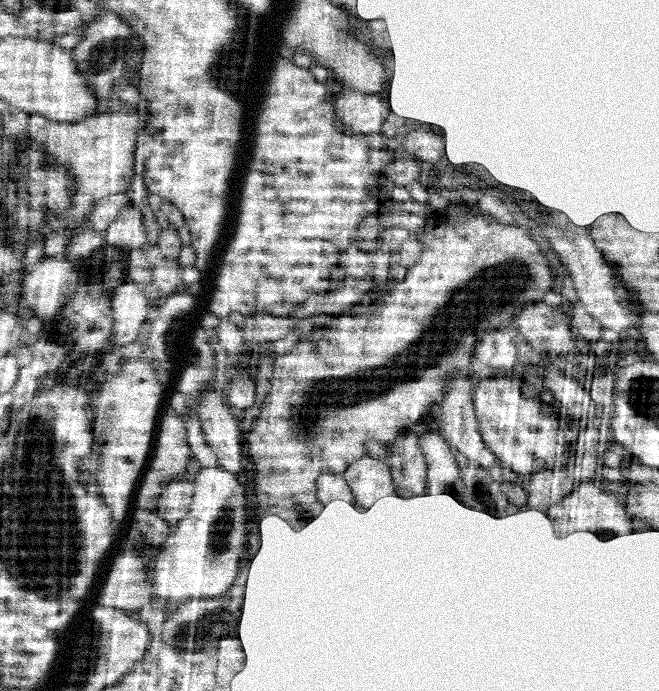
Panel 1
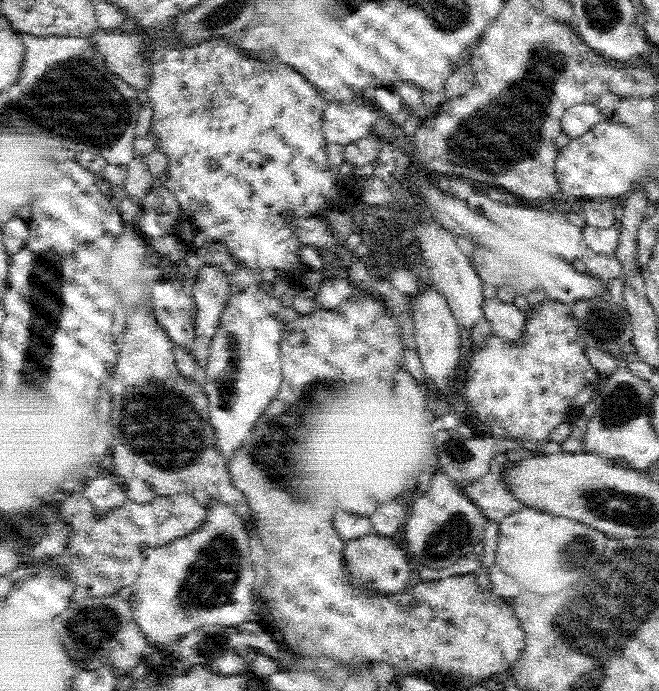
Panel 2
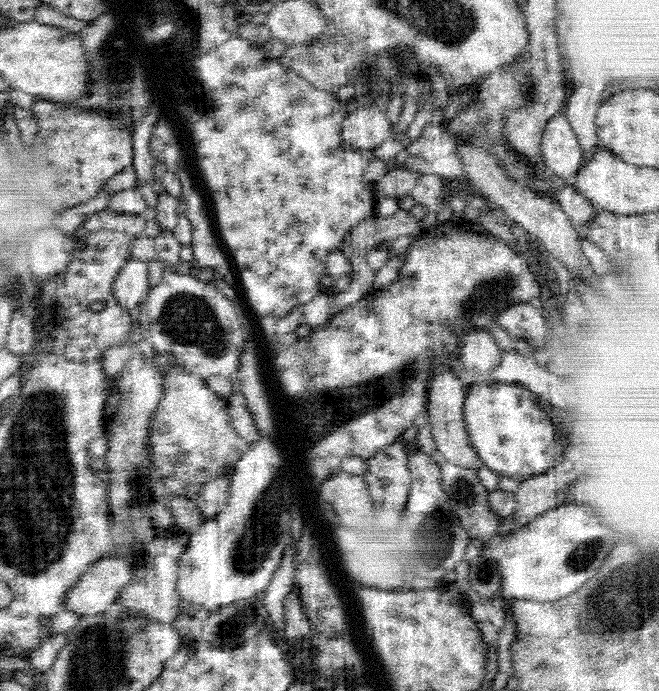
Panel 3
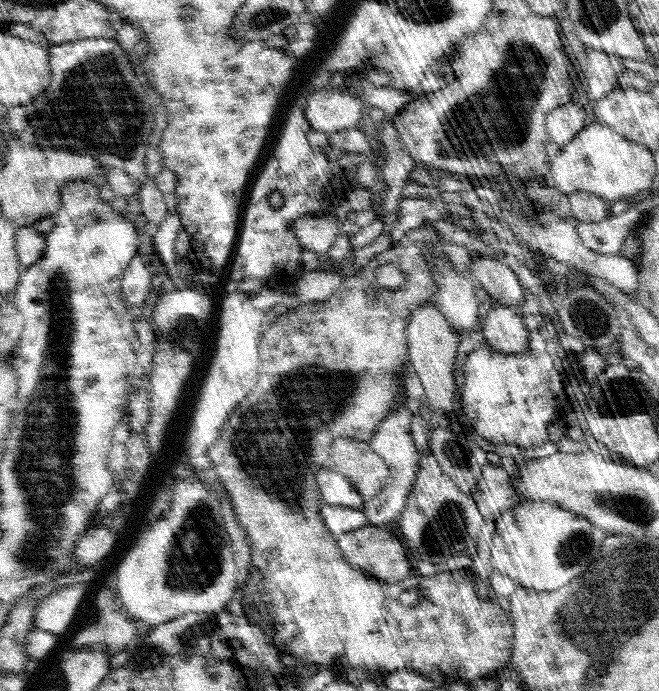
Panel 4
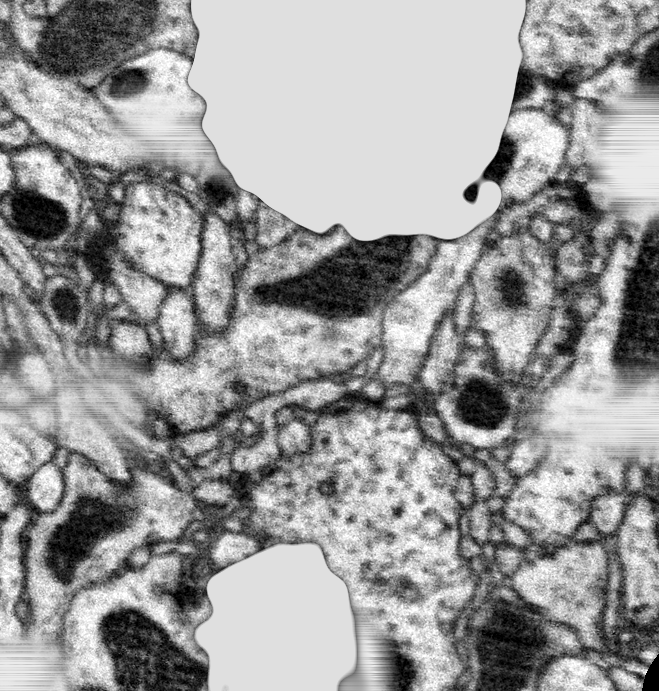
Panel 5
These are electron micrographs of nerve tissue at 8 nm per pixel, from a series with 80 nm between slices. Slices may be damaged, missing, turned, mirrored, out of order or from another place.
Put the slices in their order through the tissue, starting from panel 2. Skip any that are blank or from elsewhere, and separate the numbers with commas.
2, 4, 5, 3, 1

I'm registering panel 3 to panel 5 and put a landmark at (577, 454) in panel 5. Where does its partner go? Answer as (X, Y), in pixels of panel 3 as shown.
(88, 290)

